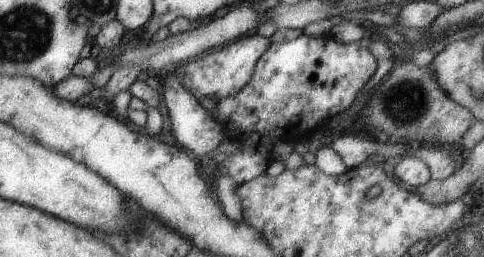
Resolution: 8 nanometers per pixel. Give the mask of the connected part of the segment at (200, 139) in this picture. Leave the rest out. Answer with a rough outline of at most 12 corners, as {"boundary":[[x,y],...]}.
{"boundary":[[176,75],[164,103],[181,147],[194,155],[217,152],[226,139]]}

